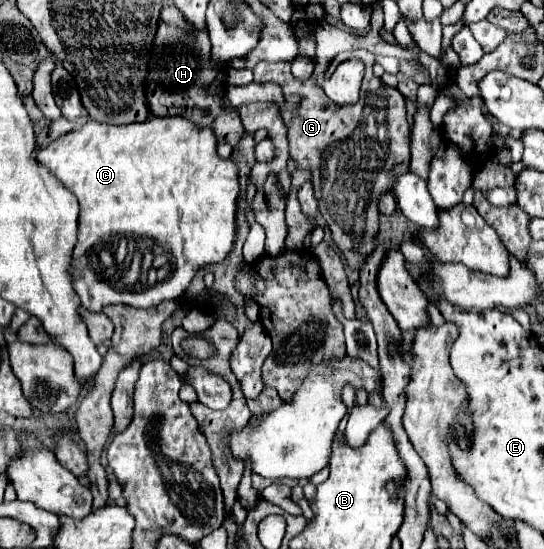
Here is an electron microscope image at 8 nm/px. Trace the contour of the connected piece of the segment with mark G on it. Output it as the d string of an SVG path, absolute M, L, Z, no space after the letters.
M262 62L262 64L256 64L256 66L252 68L252 72L254 72L254 80L256 80L256 82L274 80L274 82L278 82L278 84L282 86L282 90L284 90L284 94L286 94L286 102L280 104L280 114L282 114L284 124L288 126L290 156L298 162L298 168L308 168L308 170L312 172L312 184L314 184L318 208L320 208L320 212L322 212L322 216L324 216L324 220L326 220L326 224L328 224L328 230L330 230L330 234L332 234L332 240L334 240L334 244L338 246L340 254L344 254L346 264L348 264L352 270L360 270L360 268L364 266L366 258L368 258L368 256L372 254L372 250L374 250L374 240L376 240L378 224L380 224L380 222L378 222L378 214L380 214L380 212L378 212L378 200L380 200L380 196L382 196L384 192L392 192L394 180L396 180L402 172L408 172L408 164L410 164L410 128L408 128L408 120L406 120L406 102L404 102L402 94L400 94L396 88L388 88L388 86L380 84L376 90L362 94L360 100L358 100L356 104L352 104L352 106L338 106L338 104L334 104L324 92L318 92L320 88L314 84L312 78L306 80L306 82L294 80L294 76L290 74L290 64L270 64L270 62Z

